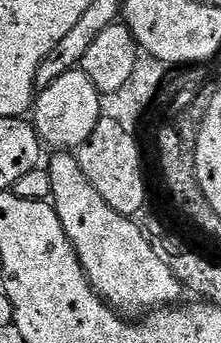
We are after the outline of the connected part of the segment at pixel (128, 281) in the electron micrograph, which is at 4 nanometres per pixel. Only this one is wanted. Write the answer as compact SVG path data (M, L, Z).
M76 154L54 155L57 156L47 163L51 177L51 202L93 290L110 307L133 317L180 304L183 296L181 283L171 269L163 265L144 230L138 224L136 227L130 216L115 213L115 209L99 197L95 185L87 181L87 173L83 173Z

